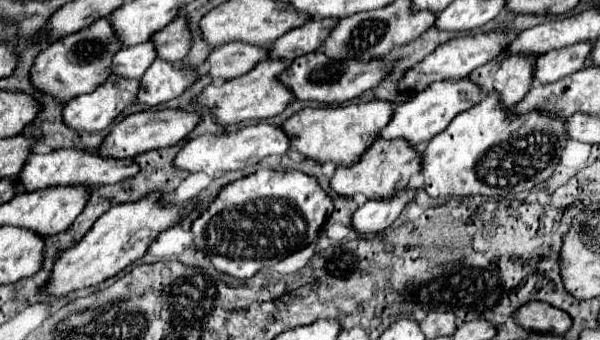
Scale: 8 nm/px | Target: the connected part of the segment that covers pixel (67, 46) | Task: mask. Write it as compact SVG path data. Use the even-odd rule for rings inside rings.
M96 19L92 25L60 37L46 45L46 49L36 57L32 67L32 81L36 89L58 97L60 101L70 101L72 97L92 93L98 85L102 85L110 77L112 57L122 49L122 41L114 33L110 19Z

